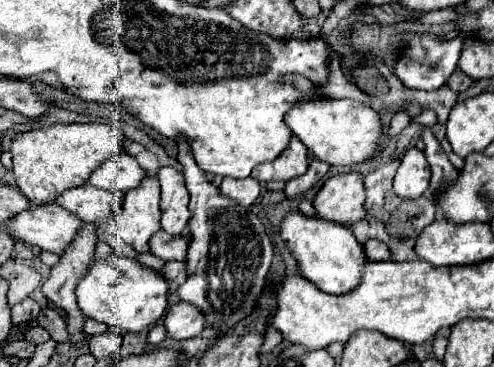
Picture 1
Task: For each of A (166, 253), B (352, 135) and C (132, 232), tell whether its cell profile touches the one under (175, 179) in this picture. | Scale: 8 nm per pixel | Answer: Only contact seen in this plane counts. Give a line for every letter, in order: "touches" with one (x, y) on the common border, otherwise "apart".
A: touches (171, 234)
B: apart
C: touches (158, 202)

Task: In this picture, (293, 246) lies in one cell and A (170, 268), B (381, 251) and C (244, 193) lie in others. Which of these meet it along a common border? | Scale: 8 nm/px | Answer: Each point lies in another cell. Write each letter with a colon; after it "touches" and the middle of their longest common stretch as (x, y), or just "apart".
A: apart
B: touches (364, 252)
C: apart

